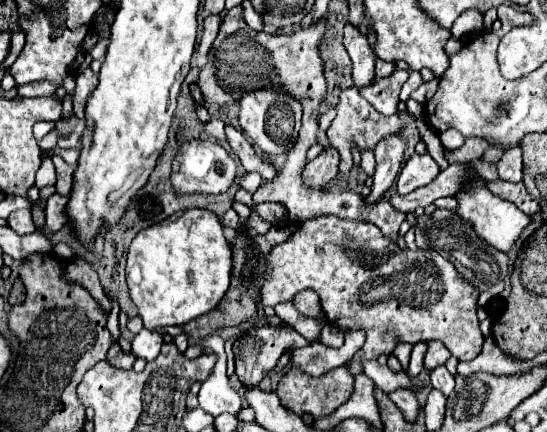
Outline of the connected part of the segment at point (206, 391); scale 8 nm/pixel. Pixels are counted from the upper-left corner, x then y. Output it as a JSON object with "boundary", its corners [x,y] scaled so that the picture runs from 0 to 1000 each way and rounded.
{"boundary":[[[388,773],[377,787],[377,801],[384,801],[391,810],[391,819],[399,824],[388,866],[380,870],[380,880],[369,884],[369,898],[362,907],[362,933],[369,949],[384,954],[388,963],[399,963],[406,954],[420,954],[431,958],[442,944],[442,921],[435,907],[428,907],[417,889],[417,870],[413,870],[413,792],[406,778]]]}

